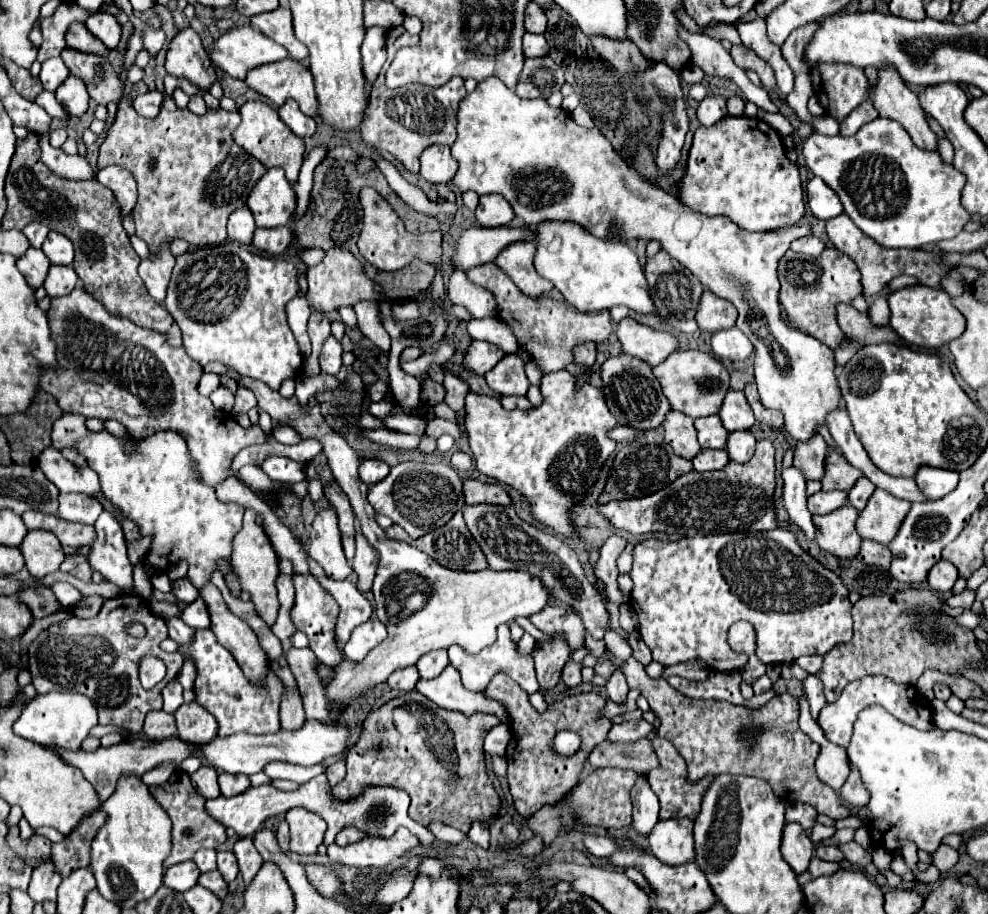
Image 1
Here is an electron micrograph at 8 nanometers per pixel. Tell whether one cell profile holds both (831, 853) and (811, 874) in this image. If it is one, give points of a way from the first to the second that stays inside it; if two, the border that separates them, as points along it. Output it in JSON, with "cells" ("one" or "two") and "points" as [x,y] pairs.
{"cells":"two","points":[[814,855],[817,856],[817,858],[820,858],[824,861],[840,862]]}

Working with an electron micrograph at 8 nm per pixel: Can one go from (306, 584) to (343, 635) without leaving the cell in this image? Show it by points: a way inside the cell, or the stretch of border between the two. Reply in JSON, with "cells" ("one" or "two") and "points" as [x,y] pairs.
{"cells":"two","points":[[309,573],[315,576],[319,584],[329,592],[339,605],[335,632],[337,646],[341,648]]}

